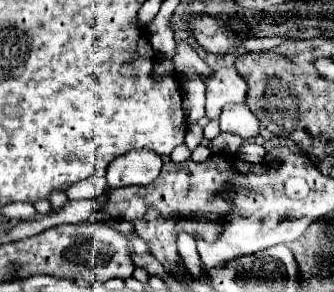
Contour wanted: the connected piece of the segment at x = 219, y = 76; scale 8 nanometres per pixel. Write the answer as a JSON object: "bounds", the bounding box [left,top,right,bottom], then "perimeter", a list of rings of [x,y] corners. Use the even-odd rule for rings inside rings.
{"bounds":[205,66,247,120],"perimeter":[[[233,66],[211,72],[205,78],[207,118],[217,120],[225,104],[245,102],[245,94],[247,94],[247,84]]]}

